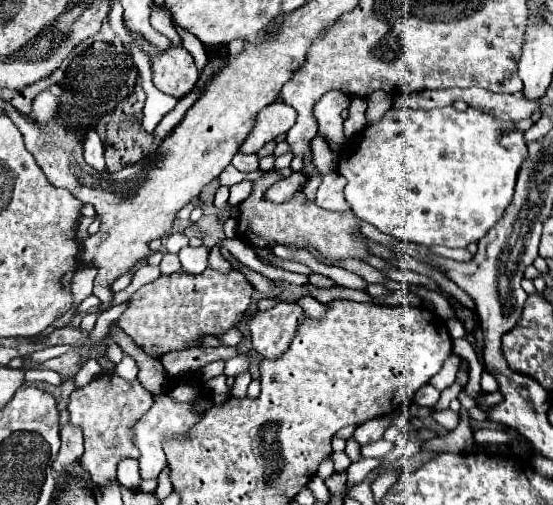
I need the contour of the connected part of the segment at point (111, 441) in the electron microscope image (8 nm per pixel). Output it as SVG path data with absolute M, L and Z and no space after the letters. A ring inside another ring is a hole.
M103 372L83 388L75 388L69 396L69 422L83 430L85 454L81 458L83 470L97 486L117 480L117 464L125 458L137 458L139 450L129 442L129 428L151 406L151 392L139 380L127 382L113 372Z

